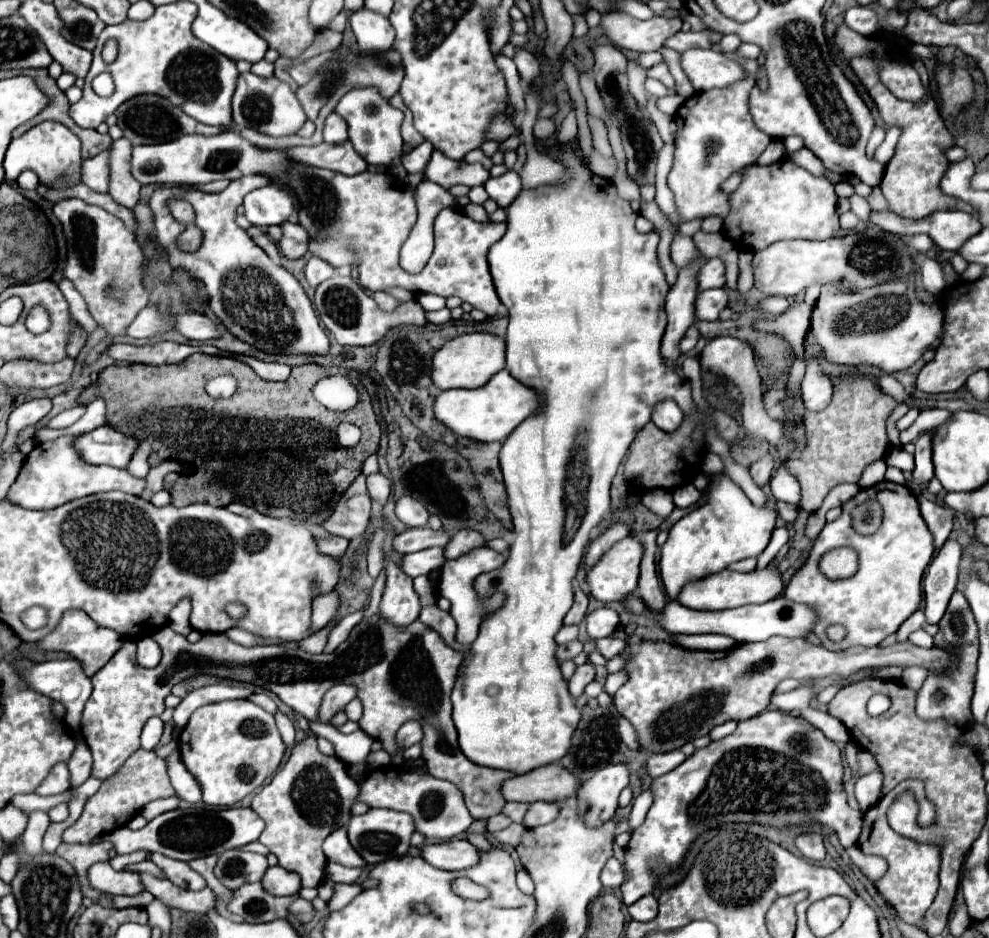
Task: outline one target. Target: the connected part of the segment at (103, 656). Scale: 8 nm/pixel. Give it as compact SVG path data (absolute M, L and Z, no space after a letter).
M69 610L69 612L63 614L61 624L51 634L47 634L37 646L41 650L55 650L55 652L61 650L61 652L69 652L73 658L81 660L85 674L87 676L93 676L97 670L101 670L107 664L107 660L111 660L111 656L121 648L121 644L123 644L123 636L119 632L113 632L113 630L103 628L103 626L97 626L81 610Z

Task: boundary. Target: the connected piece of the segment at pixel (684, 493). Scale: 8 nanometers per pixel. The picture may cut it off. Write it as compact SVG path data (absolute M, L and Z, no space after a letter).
M685 484L685 486L677 486L671 492L671 496L673 496L673 502L677 508L689 508L701 498L701 492L693 484Z

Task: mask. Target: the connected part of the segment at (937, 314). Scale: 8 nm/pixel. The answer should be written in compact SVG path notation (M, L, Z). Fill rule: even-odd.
M913 274L907 280L893 280L871 290L851 290L849 286L823 286L811 312L811 326L807 340L821 348L821 358L847 366L875 366L885 374L905 370L913 366L931 344L937 344L943 334L943 308L939 304L925 306L917 300L913 290Z

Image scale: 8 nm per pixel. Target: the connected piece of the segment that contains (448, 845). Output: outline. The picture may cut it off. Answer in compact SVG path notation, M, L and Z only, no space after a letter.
M449 840L425 846L421 856L435 868L465 870L479 862L481 852L469 840Z

